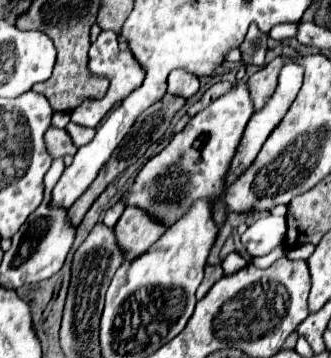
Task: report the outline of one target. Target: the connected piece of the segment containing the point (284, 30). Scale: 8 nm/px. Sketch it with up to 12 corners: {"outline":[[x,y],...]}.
{"outline":[[298,24],[274,26],[268,34],[274,40],[296,36]]}

